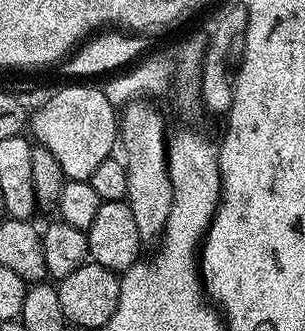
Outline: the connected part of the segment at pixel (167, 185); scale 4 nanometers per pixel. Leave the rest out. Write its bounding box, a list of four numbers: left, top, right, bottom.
[118,98,172,242]

